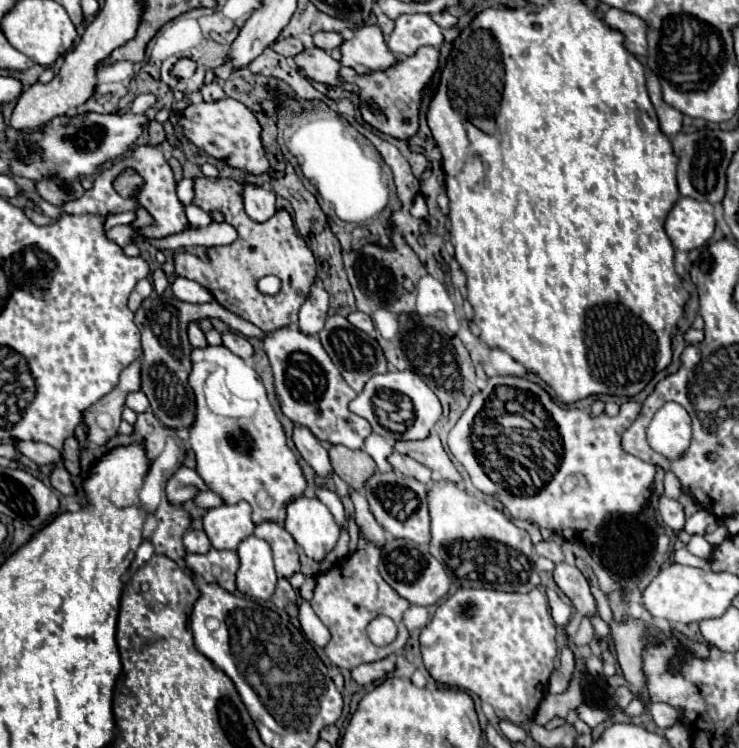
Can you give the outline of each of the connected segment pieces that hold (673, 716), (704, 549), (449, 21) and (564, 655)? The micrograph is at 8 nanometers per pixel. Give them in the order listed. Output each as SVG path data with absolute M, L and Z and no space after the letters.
M652 704L650 714L652 714L652 718L654 718L654 722L656 722L656 726L660 730L680 722L680 710L676 710L676 708L668 706L668 704Z
M692 536L692 540L688 542L686 546L694 556L702 558L702 560L708 560L710 554L712 554L712 546L702 538L702 536Z
M446 10L444 12L436 12L436 14L430 14L430 18L440 26L440 28L448 28L448 26L454 26L456 24L456 18L452 14L448 14Z
M566 642L566 644L560 648L560 664L558 664L558 668L552 672L552 676L550 676L548 692L552 692L552 694L564 692L564 690L568 688L572 670L574 670L574 652L572 652L570 644Z

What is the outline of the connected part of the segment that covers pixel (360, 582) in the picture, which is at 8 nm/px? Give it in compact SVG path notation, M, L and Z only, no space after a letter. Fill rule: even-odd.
M360 534L358 546L354 552L344 556L328 572L316 576L316 588L314 588L314 596L312 596L310 604L312 604L312 610L316 612L316 616L326 624L326 628L332 634L324 652L330 658L330 662L338 668L352 670L358 664L376 662L386 656L392 656L404 648L404 644L410 636L408 628L402 622L402 616L410 608L410 602L406 598L400 598L400 594L396 594L396 590L392 590L392 586L388 586L388 582L384 582L384 578L378 572L378 560L380 560L380 548L374 542L370 542L366 536ZM376 616L388 616L398 626L396 640L384 648L372 644L372 640L368 638L368 632L366 632L368 624Z

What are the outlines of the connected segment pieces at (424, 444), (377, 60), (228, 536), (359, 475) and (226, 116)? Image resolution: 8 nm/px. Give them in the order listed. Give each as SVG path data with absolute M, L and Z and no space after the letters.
M432 432L428 438L424 440L416 440L416 442L396 442L394 448L400 452L400 454L406 454L414 460L418 460L420 464L424 464L426 468L438 472L442 478L446 480L452 480L452 482L460 482L460 474L458 470L454 468L452 460L448 458L448 454L444 452L442 444L440 444L440 438L436 432Z
M376 24L358 26L350 40L344 40L340 46L340 64L354 68L358 74L366 74L372 70L390 68L396 58L384 44L382 32Z
M238 502L234 506L222 504L218 508L210 508L204 514L204 532L208 534L212 548L236 550L238 544L248 538L254 530L250 514L252 508L248 506L248 502Z
M330 446L328 450L332 470L348 482L354 490L360 490L364 482L376 472L376 462L364 450L348 450L346 446Z
M222 98L216 102L204 102L188 106L184 112L180 112L178 124L184 130L184 136L200 150L204 150L208 156L222 160L238 170L250 172L250 174L262 174L268 170L268 160L264 154L264 146L260 140L260 124L256 116L238 100L234 98Z

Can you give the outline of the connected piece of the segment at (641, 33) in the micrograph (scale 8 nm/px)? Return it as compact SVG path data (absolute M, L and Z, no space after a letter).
M610 8L604 14L604 22L626 36L626 48L636 56L648 54L648 24L636 14L628 14L624 10Z

